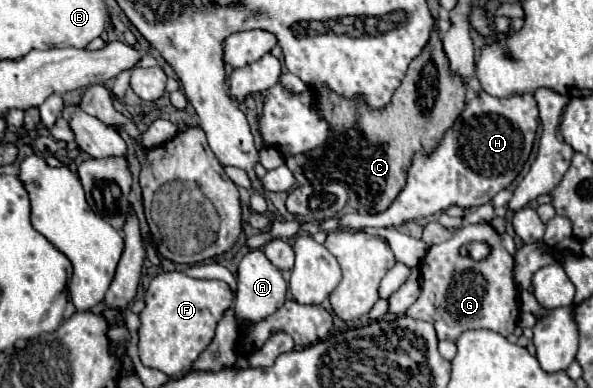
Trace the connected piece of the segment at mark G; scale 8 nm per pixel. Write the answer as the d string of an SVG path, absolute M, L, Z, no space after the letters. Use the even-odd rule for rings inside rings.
M476 223L460 229L452 239L432 245L426 253L426 257L420 263L420 273L422 273L422 319L430 319L434 327L442 323L442 335L438 335L438 341L456 341L464 331L470 329L490 329L494 333L500 333L502 337L508 337L514 333L516 321L518 321L518 287L514 281L514 257L504 249L500 235L490 223ZM466 243L486 243L490 247L490 255L474 261L470 255L460 253L460 249Z

